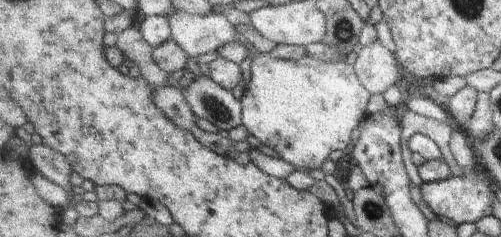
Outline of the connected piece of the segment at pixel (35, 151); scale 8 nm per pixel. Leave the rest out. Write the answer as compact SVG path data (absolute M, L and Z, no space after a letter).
M31 145L30 147L30 164L41 171L47 179L51 179L53 183L61 186L65 191L71 189L69 176L73 173L71 163L67 161L67 157L54 151L51 147L45 145Z

